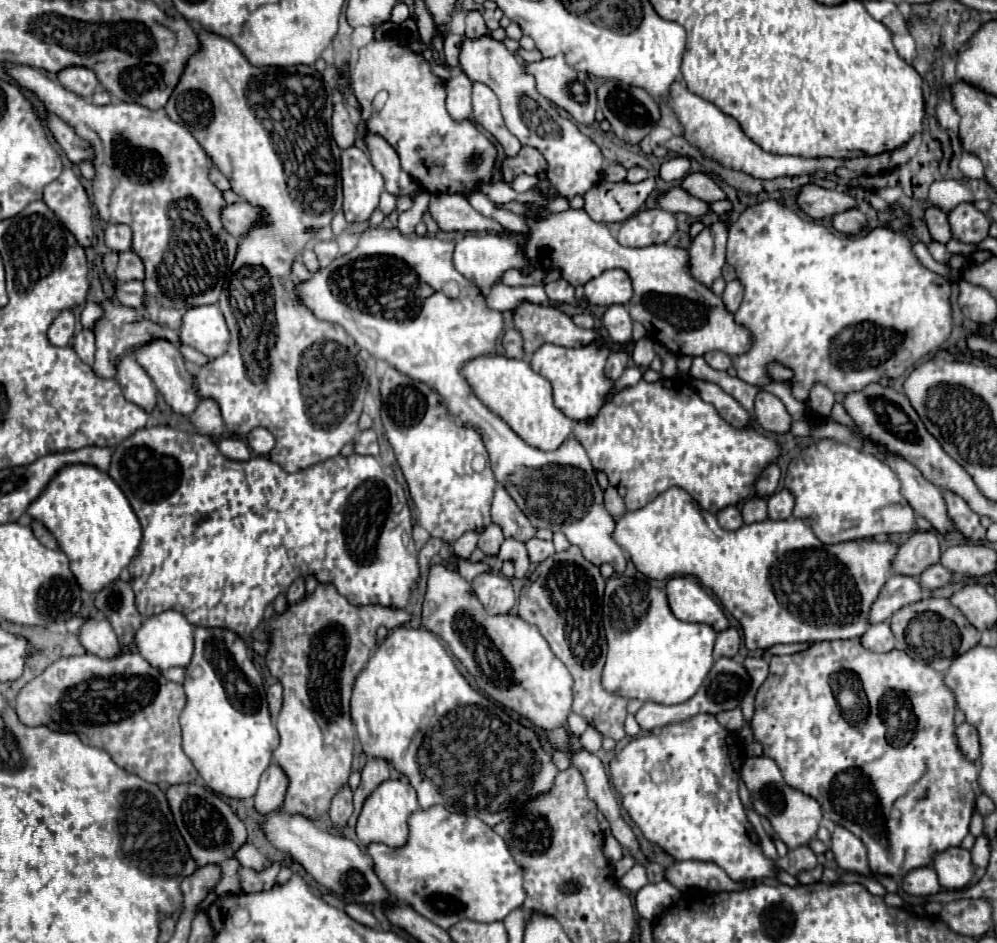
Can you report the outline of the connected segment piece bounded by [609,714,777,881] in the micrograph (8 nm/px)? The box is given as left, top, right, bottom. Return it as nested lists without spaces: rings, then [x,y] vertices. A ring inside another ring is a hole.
[[[697,714],[687,722],[669,724],[645,736],[631,740],[609,764],[611,786],[621,794],[621,804],[633,824],[655,846],[663,848],[675,860],[714,862],[735,881],[763,880],[777,876],[777,864],[761,850],[761,840],[747,820],[747,812],[739,800],[739,772],[745,748],[737,734],[719,726],[715,716]],[[659,766],[661,780],[653,780],[651,770]]]

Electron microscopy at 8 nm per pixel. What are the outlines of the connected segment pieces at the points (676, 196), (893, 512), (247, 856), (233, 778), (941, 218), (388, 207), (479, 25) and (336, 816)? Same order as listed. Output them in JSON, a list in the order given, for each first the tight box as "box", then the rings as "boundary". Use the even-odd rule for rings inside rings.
[{"box":[657,186,709,218],"boundary":[[[673,186],[671,190],[663,192],[659,198],[657,198],[657,204],[661,210],[667,210],[667,212],[685,212],[689,216],[695,216],[699,218],[701,214],[709,212],[707,210],[707,204],[703,200],[697,200],[693,196],[689,196],[685,190],[681,190],[679,186]]]},{"box":[785,440,915,544],"boundary":[[[819,440],[791,460],[785,486],[795,496],[795,518],[805,518],[823,544],[839,544],[879,534],[915,532],[915,510],[901,496],[897,474],[881,460],[835,440]]]},{"box":[237,844,269,872],"boundary":[[[251,844],[241,846],[237,858],[239,858],[241,866],[253,868],[253,870],[257,870],[257,872],[261,872],[261,870],[265,870],[265,868],[269,866],[269,860],[267,860],[255,846],[251,846]]]},{"box":[181,628,279,800],"boundary":[[[195,628],[195,652],[191,664],[187,666],[183,688],[187,694],[187,706],[181,712],[183,750],[191,758],[201,780],[215,794],[235,800],[253,798],[259,786],[259,778],[271,764],[273,750],[279,746],[279,732],[271,722],[261,674],[255,670],[247,654],[245,640],[223,628]]]},{"box":[925,206,953,244],"boundary":[[[935,206],[927,208],[925,210],[925,222],[929,226],[929,232],[931,232],[931,238],[935,242],[941,242],[941,244],[947,244],[951,238],[953,238],[953,232],[949,230],[949,220],[947,220],[947,214]]]},{"box":[379,192,396,215],"boundary":[[[383,192],[379,201],[379,209],[385,215],[389,215],[396,209],[396,197],[389,194],[388,192]]]},{"box":[465,10,487,36],"boundary":[[[467,10],[465,12],[465,36],[479,36],[479,34],[487,34],[487,26],[485,26],[485,20],[483,20],[483,14],[479,10]]]},{"box":[329,786,353,828],"boundary":[[[345,786],[331,802],[331,810],[329,810],[329,816],[331,816],[331,822],[339,828],[345,828],[347,826],[347,820],[351,818],[353,814],[353,800],[351,800],[353,792]]]}]

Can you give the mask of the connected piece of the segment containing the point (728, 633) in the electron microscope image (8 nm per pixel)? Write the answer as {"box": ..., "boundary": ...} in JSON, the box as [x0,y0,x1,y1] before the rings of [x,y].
{"box":[713,628,741,658],"boundary":[[[727,628],[723,632],[717,634],[717,640],[715,640],[715,650],[713,650],[713,656],[715,658],[721,658],[721,656],[729,656],[733,658],[739,650],[739,642],[741,642],[741,636],[735,628]]]}

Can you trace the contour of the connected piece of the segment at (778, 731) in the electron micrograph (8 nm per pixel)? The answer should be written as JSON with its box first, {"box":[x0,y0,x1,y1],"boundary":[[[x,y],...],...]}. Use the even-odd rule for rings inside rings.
{"box":[751,640,981,878],"boundary":[[[825,640],[825,642],[815,642],[811,648],[803,652],[795,652],[789,656],[771,656],[769,662],[769,676],[761,684],[757,696],[755,696],[755,716],[751,720],[751,728],[755,734],[755,740],[763,744],[763,752],[767,758],[773,758],[777,766],[783,772],[785,782],[801,790],[803,794],[815,798],[821,804],[823,816],[827,820],[833,820],[835,824],[851,830],[867,848],[869,856],[869,866],[873,872],[881,872],[893,878],[903,878],[909,870],[921,868],[921,866],[931,866],[933,854],[935,852],[945,852],[947,848],[961,846],[961,840],[969,832],[969,820],[975,812],[975,800],[981,796],[981,786],[979,786],[979,766],[975,762],[969,762],[963,752],[957,746],[957,736],[955,736],[955,694],[953,690],[945,684],[945,676],[937,670],[933,670],[927,664],[921,662],[911,662],[913,658],[909,654],[903,654],[903,650],[891,650],[887,654],[877,654],[861,646],[861,642],[855,640]],[[841,688],[851,688],[859,690],[865,694],[865,700],[857,702],[863,706],[853,708],[843,708],[837,700],[837,694]]]}

